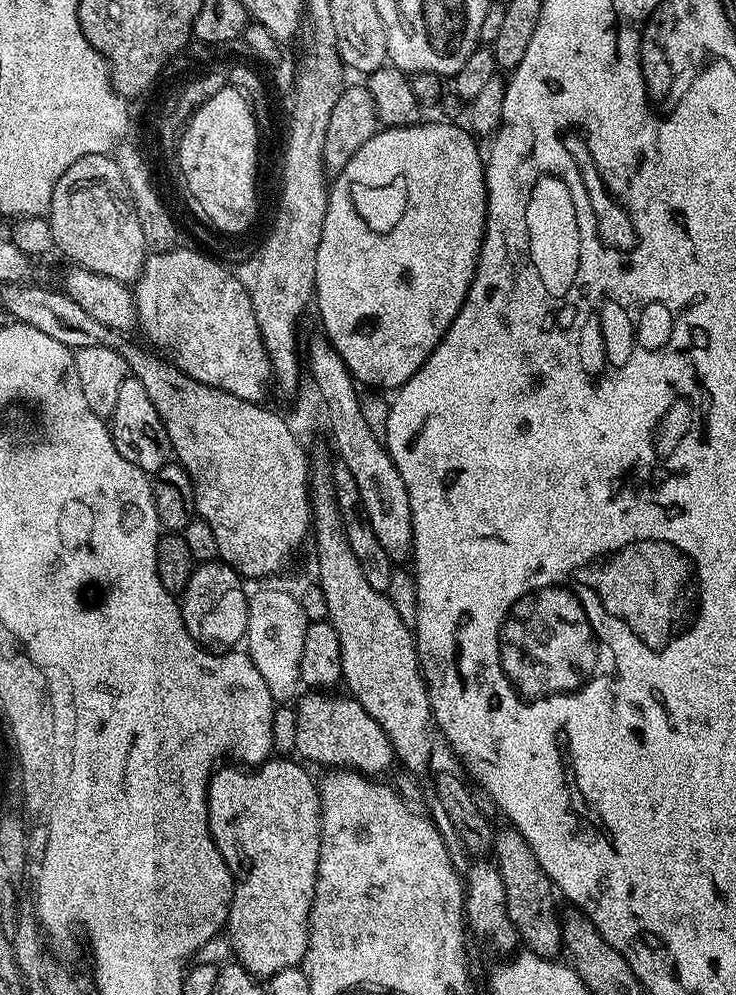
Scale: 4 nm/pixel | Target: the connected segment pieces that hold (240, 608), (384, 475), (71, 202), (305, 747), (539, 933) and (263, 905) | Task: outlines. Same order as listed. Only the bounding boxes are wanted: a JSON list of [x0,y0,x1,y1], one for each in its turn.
[[178,559,249,650],[306,334,414,565],[46,154,149,282],[294,690,394,778],[491,826,562,960],[208,758,320,978]]

